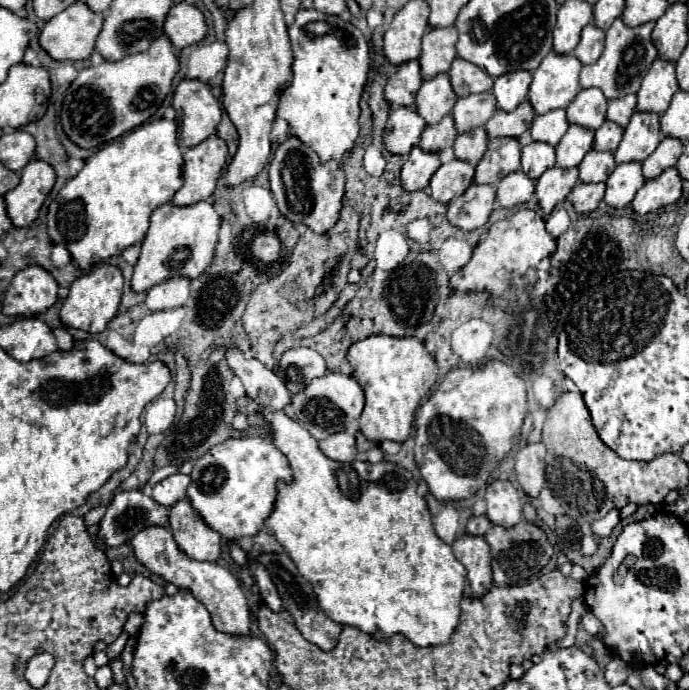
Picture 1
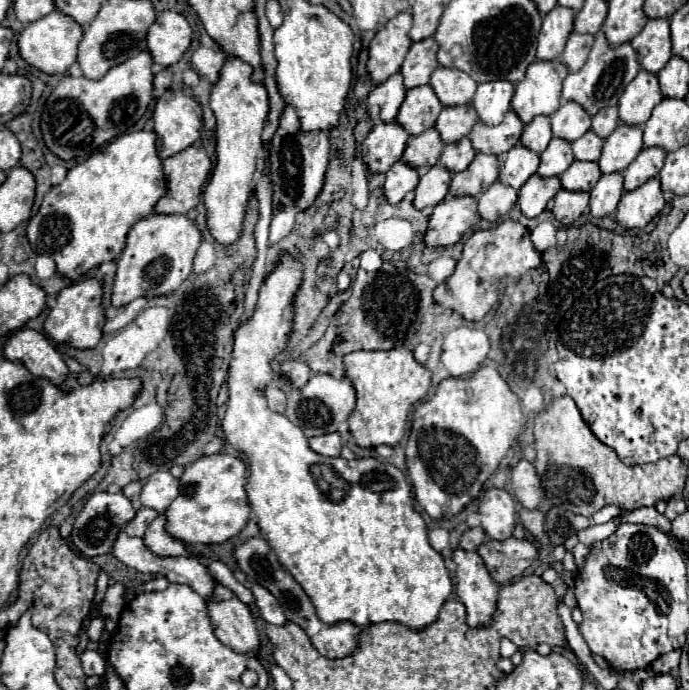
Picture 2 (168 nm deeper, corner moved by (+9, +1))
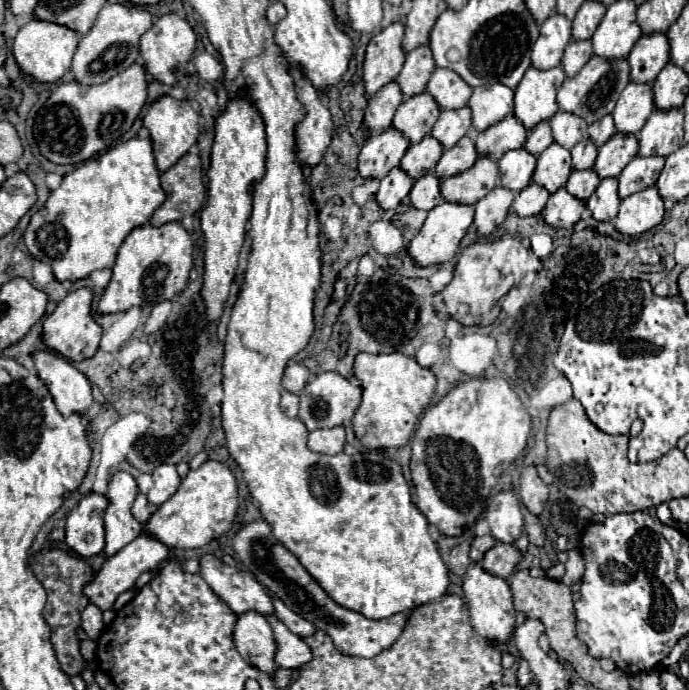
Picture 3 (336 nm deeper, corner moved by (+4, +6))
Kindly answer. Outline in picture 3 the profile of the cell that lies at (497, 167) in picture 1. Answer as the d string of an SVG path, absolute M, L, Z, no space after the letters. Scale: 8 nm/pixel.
M482 156L470 170L442 180L442 198L448 202L474 206L480 198L494 190L494 186L498 186L498 178L498 164Z

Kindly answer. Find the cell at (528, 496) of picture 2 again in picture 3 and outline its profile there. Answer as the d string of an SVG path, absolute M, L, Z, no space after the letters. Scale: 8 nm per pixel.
M534 466L524 468L524 472L520 476L520 498L522 498L522 504L534 516L540 516L540 512L544 510L544 504L548 500L548 488L540 480L540 476L538 476Z

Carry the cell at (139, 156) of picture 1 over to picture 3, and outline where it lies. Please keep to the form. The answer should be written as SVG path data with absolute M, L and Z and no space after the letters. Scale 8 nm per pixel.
M132 138L66 174L62 184L50 192L44 208L32 216L24 230L24 244L32 258L52 268L58 282L76 282L94 270L112 268L118 248L130 230L146 224L164 200L166 194L160 188L152 142L148 138Z

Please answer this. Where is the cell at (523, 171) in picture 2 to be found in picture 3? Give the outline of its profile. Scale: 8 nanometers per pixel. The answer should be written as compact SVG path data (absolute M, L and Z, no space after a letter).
M524 148L510 150L498 160L498 168L500 168L500 186L512 192L520 192L532 180L536 168L536 156L532 156Z

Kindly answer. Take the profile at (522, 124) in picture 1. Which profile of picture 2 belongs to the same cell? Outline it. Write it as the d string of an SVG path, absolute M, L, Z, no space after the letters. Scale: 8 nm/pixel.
M507 111L499 125L487 125L477 121L469 133L473 147L481 153L501 155L519 143L523 131L523 121L515 111Z

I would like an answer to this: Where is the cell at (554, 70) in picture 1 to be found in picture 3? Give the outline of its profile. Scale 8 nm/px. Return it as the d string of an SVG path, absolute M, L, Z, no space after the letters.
M560 66L544 70L544 72L540 72L536 68L526 70L522 82L516 88L516 96L514 96L514 116L522 122L522 126L526 130L534 128L542 120L550 120L558 112L558 104L556 104L554 94L558 92L558 86L562 86L564 78L566 78L566 74L564 74L564 70Z

